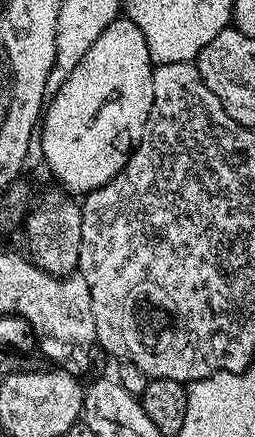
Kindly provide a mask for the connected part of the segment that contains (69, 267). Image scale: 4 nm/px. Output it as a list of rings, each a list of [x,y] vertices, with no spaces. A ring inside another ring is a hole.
[[[61,190],[58,191],[48,192],[39,203],[37,200],[31,206],[24,224],[27,247],[25,250],[28,252],[30,262],[35,263],[42,271],[50,275],[69,277],[75,274],[80,267],[82,205],[77,198]]]

